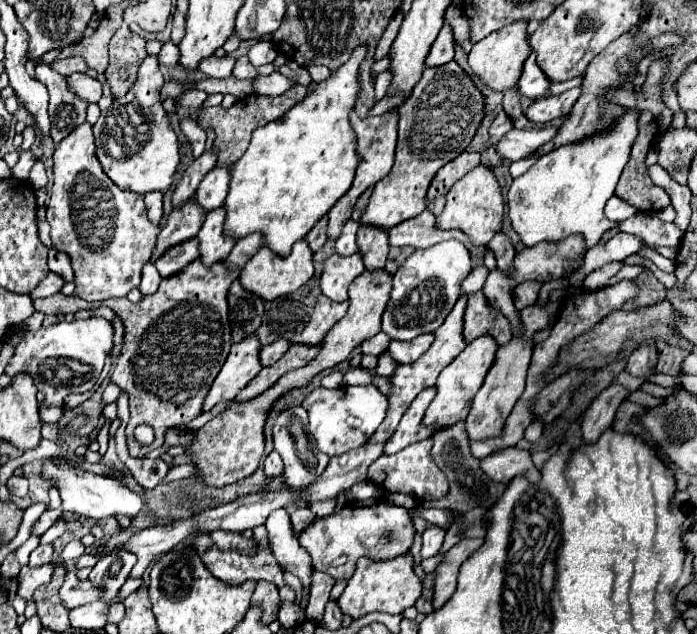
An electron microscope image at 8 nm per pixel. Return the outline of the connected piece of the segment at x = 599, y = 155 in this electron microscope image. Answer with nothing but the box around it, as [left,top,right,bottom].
[506,109,638,249]

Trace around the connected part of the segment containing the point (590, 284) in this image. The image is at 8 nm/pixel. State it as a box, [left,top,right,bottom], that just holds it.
[584,261,624,291]

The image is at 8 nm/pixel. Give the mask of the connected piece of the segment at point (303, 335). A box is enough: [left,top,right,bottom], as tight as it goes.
[290,295,348,345]

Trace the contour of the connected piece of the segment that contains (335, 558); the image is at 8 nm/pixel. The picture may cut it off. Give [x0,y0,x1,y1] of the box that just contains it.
[300,499,416,579]

